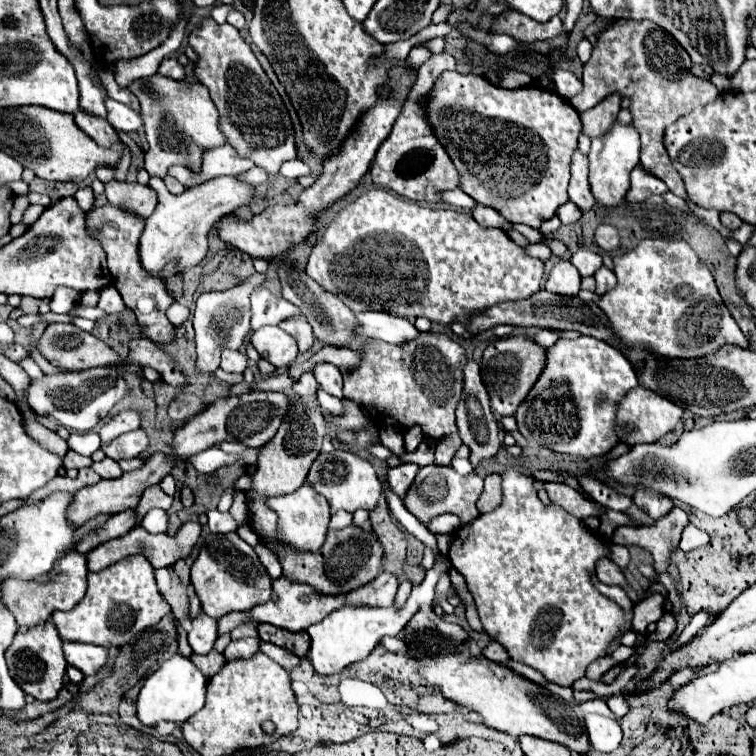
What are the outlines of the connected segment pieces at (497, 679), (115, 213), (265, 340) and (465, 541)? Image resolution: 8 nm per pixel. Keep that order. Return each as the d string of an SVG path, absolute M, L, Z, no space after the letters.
M431 606L421 608L409 620L403 630L403 640L409 648L423 654L419 672L427 678L427 682L437 686L445 698L473 708L477 714L481 714L489 728L507 732L513 738L529 734L551 740L577 754L587 754L591 750L583 712L577 704L565 702L563 698L553 696L547 688L513 674L505 666L489 662L481 654L481 648L467 638L467 632L461 626L443 622L443 618L439 618Z
M111 204L103 206L101 210L89 210L85 220L87 220L87 230L93 234L93 238L97 238L101 242L101 246L107 254L107 266L109 266L109 272L113 274L113 284L117 286L125 306L135 312L139 330L156 343L169 344L169 342L175 342L175 328L165 314L167 308L175 300L167 294L163 280L149 276L141 268L139 254L137 254L139 236L143 232L145 220L137 218L135 214L113 208Z
M279 326L259 328L251 336L251 344L259 352L259 356L269 360L275 368L289 368L299 354L297 342Z
M513 468L507 470L507 472L503 474L503 504L501 504L497 510L489 512L489 514L481 514L477 520L473 520L473 522L467 524L467 526L461 526L459 530L455 530L455 532L451 534L449 560L451 560L453 568L457 568L457 570L465 576L467 586L469 586L469 592L471 592L473 598L475 598L475 604L477 604L477 610L479 610L479 618L481 618L481 624L483 624L483 630L489 634L489 638L495 640L495 642L499 642L499 644L507 650L509 658L519 660L519 662L523 662L523 664L535 668L537 672L541 672L547 682L559 684L559 686L571 686L575 680L579 680L579 678L585 676L585 670L587 670L587 666L589 666L593 660L605 656L605 650L607 650L609 642L619 634L619 630L621 630L621 626L623 626L623 610L621 610L611 598L603 596L603 594L591 584L591 572L595 570L595 562L597 562L599 558L603 558L603 556L609 556L609 544L607 544L607 540L603 540L599 534L587 530L587 528L579 522L579 518L567 514L561 506L557 506L557 504L543 506L541 500L537 498L537 494L535 494L535 490L533 490L533 484L535 484L535 482L533 482L527 474L521 474L521 472L513 470Z

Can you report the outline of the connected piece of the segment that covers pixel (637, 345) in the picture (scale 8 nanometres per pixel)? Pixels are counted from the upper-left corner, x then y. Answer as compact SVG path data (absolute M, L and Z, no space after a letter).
M643 240L635 250L615 256L613 264L613 272L617 274L619 282L597 304L609 318L609 326L613 326L613 336L621 342L617 350L631 364L641 362L641 358L645 358L645 354L649 352L661 354L663 358L701 358L713 354L725 344L735 344L739 348L749 346L745 334L741 334L741 328L723 304L713 274L683 240Z

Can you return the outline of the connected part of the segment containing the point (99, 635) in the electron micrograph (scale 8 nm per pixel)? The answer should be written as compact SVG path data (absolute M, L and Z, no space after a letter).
M127 556L121 562L89 574L89 586L85 598L69 612L53 612L51 620L67 642L89 642L103 648L123 646L135 634L157 624L165 614L171 614L169 604L163 600L155 586L153 566L145 556Z

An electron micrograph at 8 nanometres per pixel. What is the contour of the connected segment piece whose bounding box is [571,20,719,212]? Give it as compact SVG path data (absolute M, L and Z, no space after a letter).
M615 20L597 36L593 54L589 62L583 64L583 92L571 98L571 106L577 112L585 112L611 94L619 94L621 98L631 100L633 126L639 130L641 138L639 166L643 170L649 170L649 174L653 174L655 178L661 178L675 196L683 198L689 204L689 208L697 212L699 208L691 204L687 198L683 178L671 166L669 156L665 154L663 132L667 124L673 124L677 118L687 114L697 104L713 102L719 90L711 82L695 78L691 74L689 54L679 46L679 42L669 32L665 32L649 20Z

